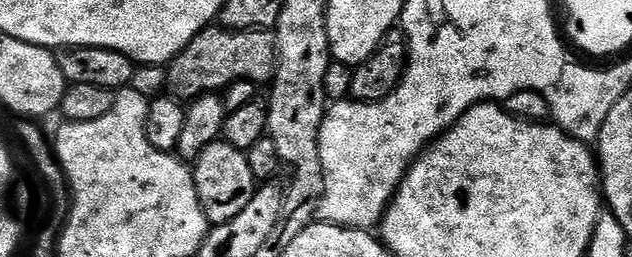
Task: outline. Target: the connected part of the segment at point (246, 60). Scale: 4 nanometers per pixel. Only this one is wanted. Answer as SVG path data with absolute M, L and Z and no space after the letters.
M202 29L166 66L166 92L176 99L194 99L202 93L219 93L232 81L270 82L275 76L279 52L274 32L265 29Z

